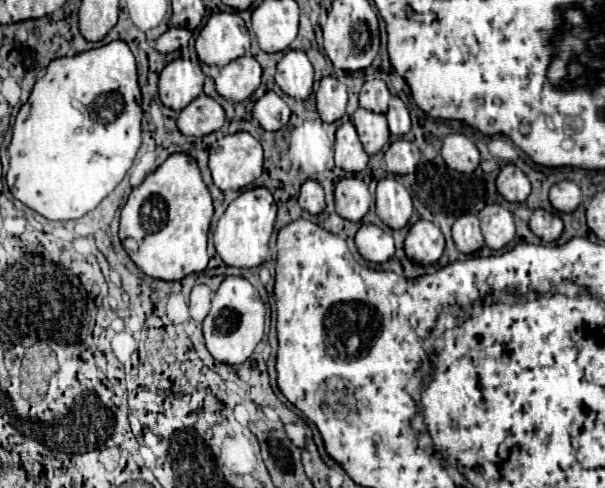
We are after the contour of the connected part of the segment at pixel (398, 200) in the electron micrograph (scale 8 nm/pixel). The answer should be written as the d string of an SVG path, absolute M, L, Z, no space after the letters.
M380 179L376 187L376 215L392 229L400 229L410 221L414 207L412 197L396 179Z

